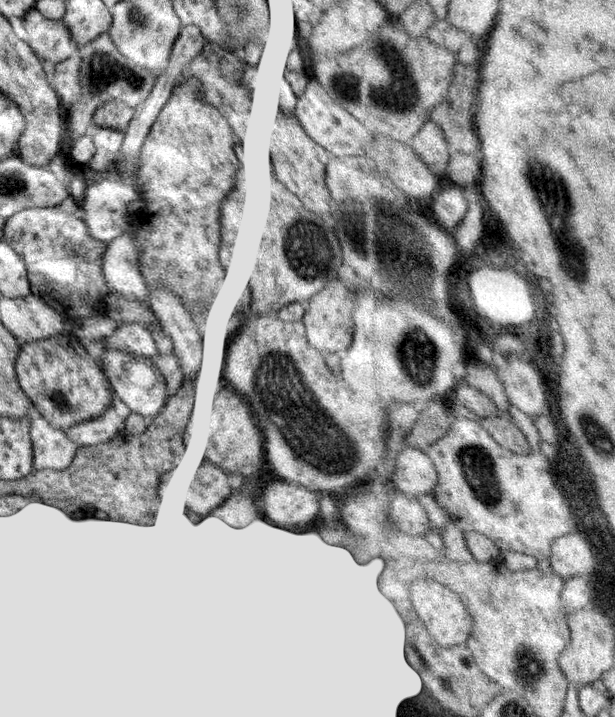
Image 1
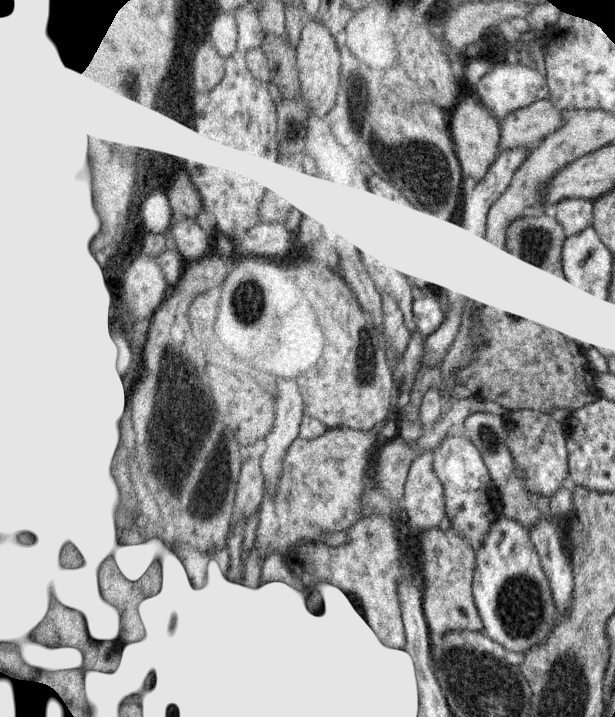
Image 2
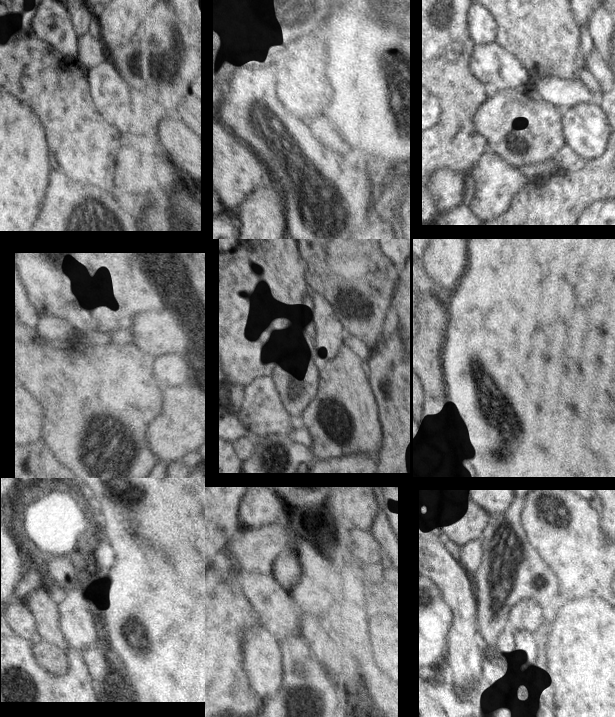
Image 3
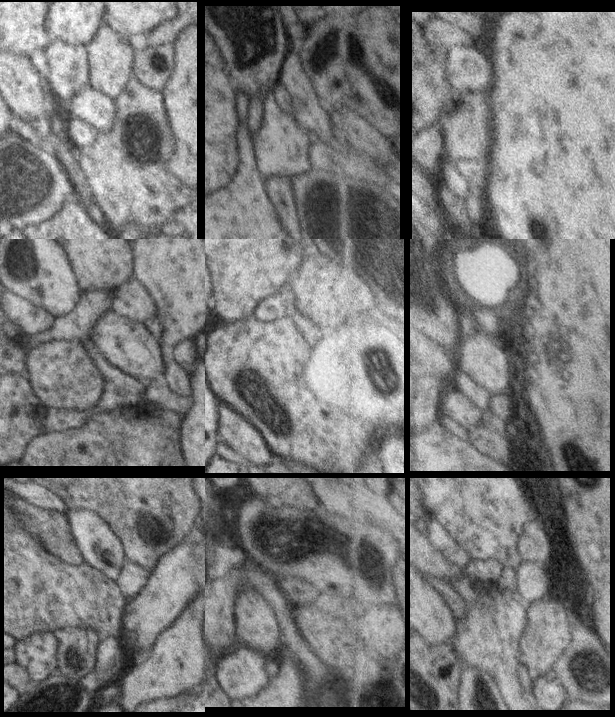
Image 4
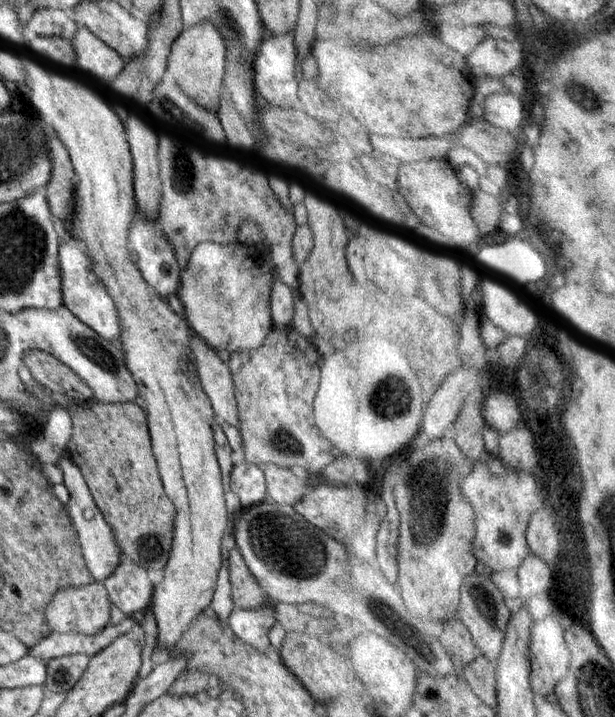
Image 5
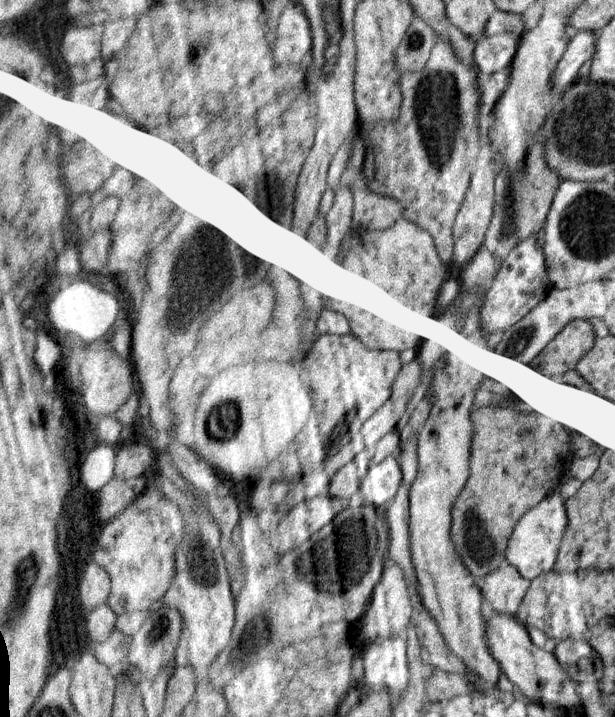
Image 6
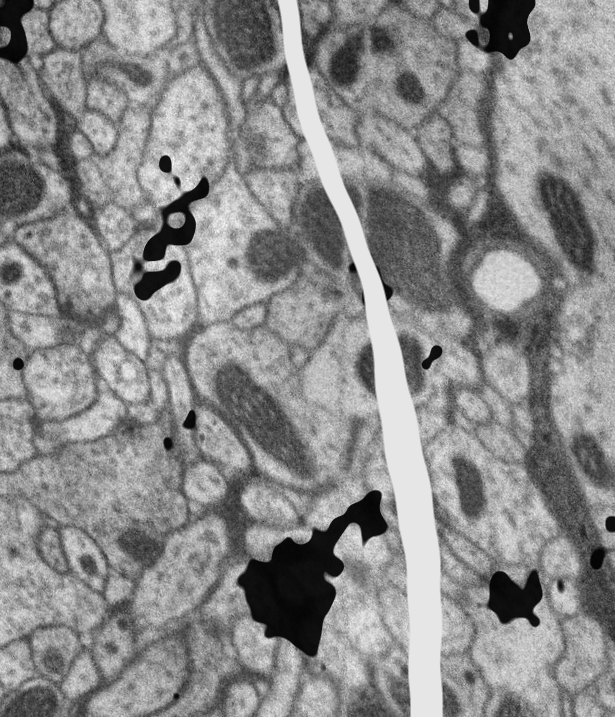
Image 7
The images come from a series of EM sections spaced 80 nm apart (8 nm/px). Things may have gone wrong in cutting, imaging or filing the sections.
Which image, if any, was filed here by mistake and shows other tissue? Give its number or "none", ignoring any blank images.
none

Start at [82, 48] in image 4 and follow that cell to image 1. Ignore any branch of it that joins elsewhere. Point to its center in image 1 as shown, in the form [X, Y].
[66, 74]

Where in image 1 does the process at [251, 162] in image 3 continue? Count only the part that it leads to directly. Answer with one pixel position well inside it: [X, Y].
[229, 437]

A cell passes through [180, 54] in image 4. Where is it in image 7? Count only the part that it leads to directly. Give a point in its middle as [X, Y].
[186, 150]

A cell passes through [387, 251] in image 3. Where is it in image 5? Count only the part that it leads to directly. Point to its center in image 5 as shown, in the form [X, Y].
[248, 482]

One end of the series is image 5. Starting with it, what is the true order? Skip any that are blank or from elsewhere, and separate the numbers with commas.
5, 6, 2, 4, 7, 1, 3

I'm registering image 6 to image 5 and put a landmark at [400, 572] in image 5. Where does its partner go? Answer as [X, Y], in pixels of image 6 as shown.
[228, 603]

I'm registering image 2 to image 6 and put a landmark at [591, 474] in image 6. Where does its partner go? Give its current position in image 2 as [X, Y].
[611, 379]

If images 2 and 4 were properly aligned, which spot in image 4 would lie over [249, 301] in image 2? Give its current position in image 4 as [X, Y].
[384, 389]

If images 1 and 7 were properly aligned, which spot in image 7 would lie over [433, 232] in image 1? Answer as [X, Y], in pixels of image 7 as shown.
[429, 220]

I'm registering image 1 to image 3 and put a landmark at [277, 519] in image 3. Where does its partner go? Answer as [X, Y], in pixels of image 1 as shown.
[303, 511]

